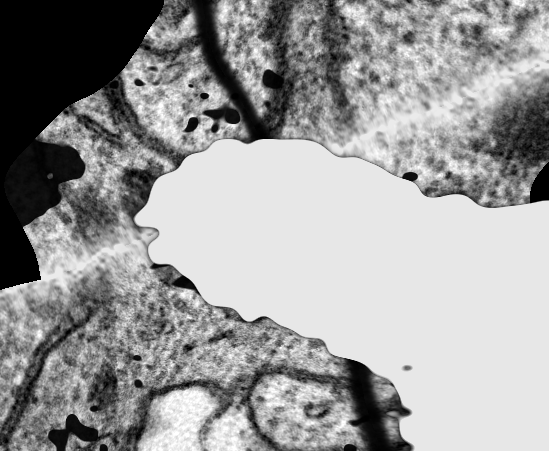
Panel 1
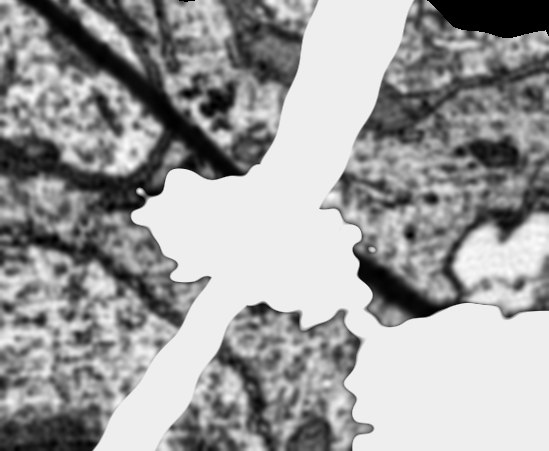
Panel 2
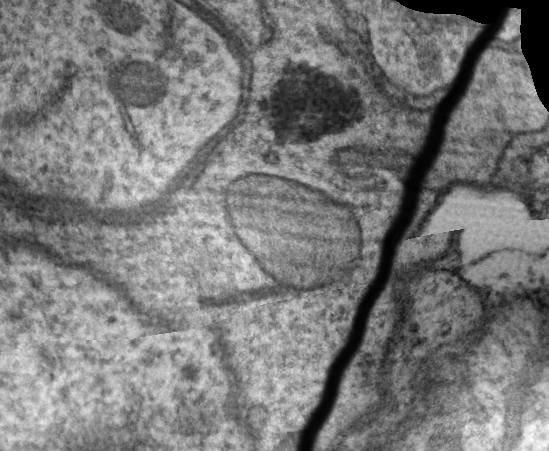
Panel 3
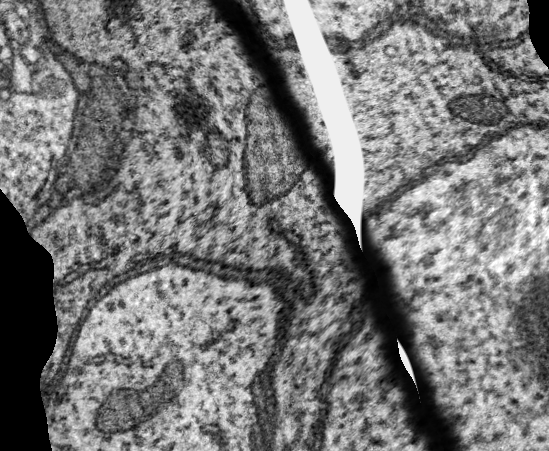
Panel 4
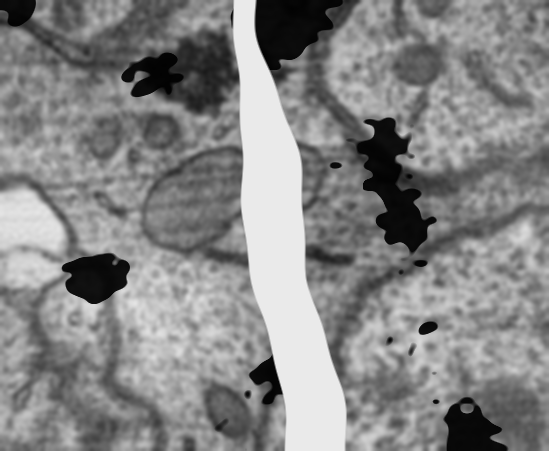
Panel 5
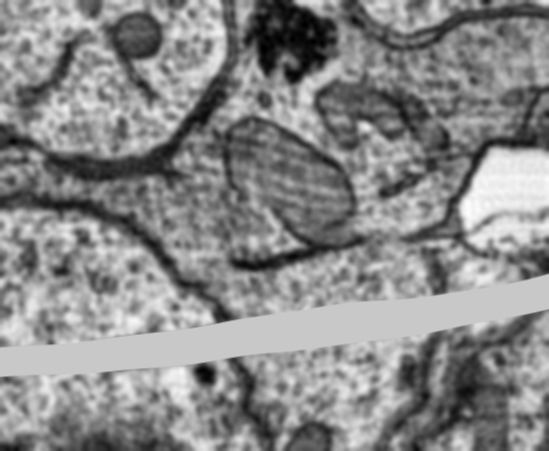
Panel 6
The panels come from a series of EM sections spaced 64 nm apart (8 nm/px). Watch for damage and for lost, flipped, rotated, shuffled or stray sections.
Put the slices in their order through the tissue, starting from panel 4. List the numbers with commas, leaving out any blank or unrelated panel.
4, 2, 1, 5, 3, 6

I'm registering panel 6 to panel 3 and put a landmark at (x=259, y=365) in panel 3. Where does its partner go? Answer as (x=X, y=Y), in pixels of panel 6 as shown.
(x=271, y=366)

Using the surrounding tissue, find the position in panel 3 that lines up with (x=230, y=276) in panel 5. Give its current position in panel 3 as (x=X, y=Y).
(x=288, y=312)

